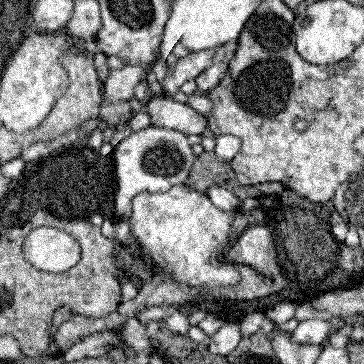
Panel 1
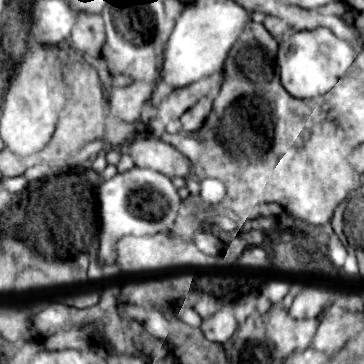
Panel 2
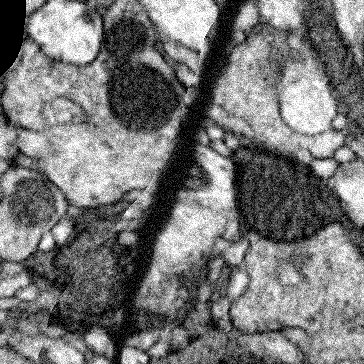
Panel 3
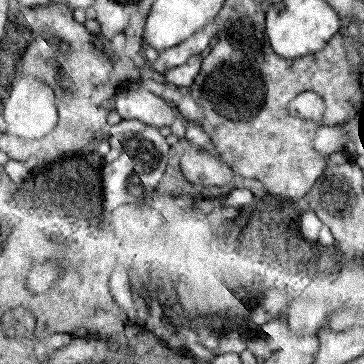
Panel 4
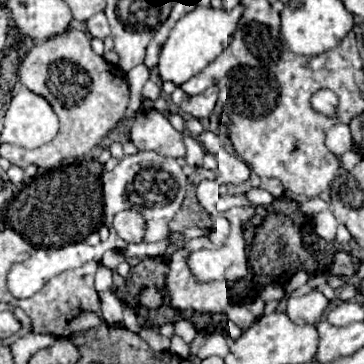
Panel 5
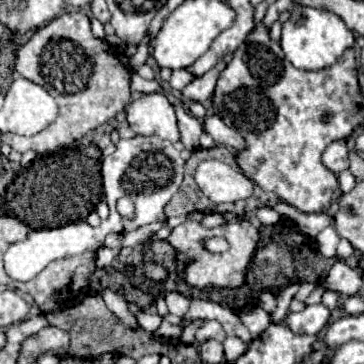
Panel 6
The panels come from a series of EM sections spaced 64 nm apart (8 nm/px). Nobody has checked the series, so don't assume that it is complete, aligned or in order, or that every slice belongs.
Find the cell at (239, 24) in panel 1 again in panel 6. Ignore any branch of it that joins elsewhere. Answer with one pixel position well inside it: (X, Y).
(188, 34)

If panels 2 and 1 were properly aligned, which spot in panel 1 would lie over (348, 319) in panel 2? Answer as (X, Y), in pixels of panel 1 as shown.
(353, 346)

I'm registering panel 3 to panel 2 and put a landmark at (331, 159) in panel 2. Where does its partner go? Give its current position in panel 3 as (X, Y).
(62, 145)

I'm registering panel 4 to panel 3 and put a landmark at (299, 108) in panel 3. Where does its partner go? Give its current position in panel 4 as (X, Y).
(39, 111)

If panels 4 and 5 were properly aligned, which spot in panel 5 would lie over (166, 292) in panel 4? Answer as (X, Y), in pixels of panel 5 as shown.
(150, 296)

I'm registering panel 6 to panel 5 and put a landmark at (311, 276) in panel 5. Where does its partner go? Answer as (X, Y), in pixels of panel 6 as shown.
(312, 293)

